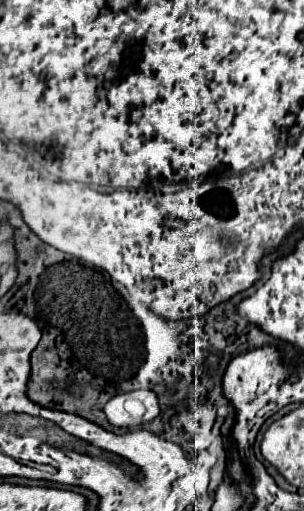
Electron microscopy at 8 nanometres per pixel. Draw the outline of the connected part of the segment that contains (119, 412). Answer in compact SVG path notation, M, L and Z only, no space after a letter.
M135 389L115 395L103 411L115 427L137 427L159 415L159 399L151 389Z

